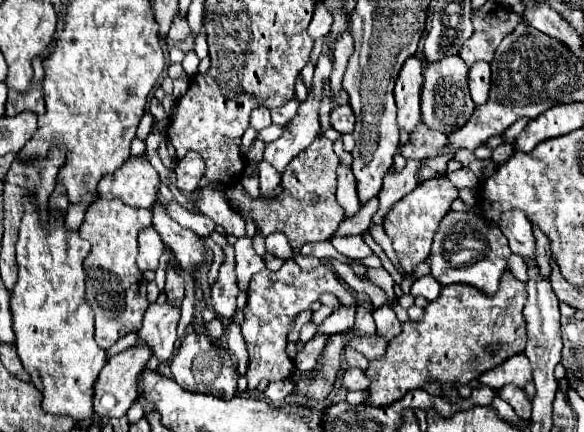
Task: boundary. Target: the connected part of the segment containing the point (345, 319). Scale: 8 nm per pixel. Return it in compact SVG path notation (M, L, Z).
M341 308L337 312L333 312L321 326L319 331L325 332L325 334L341 334L341 332L347 332L353 328L353 322L355 322L355 308Z

